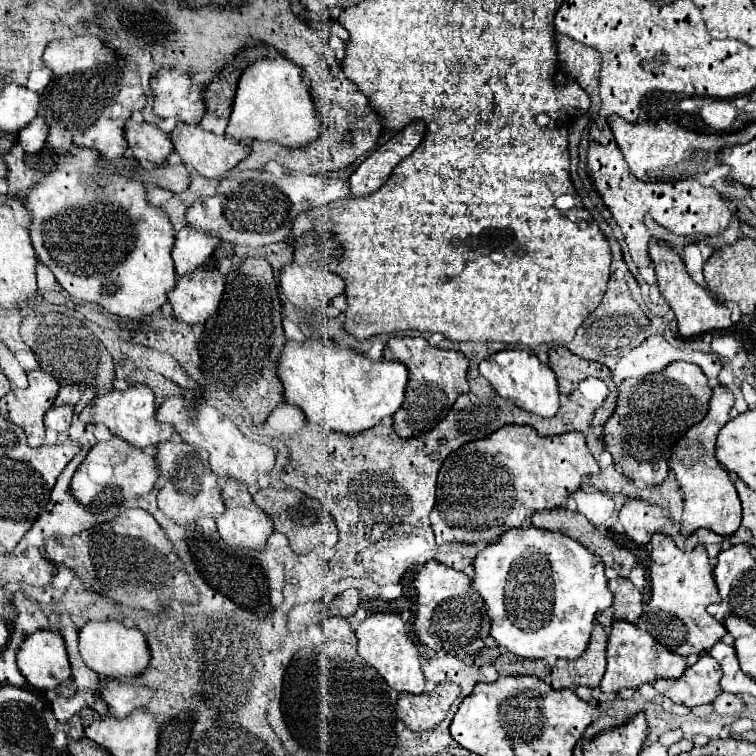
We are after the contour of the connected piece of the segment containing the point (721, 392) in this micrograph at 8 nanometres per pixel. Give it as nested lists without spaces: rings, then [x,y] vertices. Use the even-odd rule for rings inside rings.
[[[718,385],[714,389],[714,395],[710,399],[710,411],[708,415],[676,443],[672,457],[670,457],[670,469],[674,471],[682,491],[684,491],[684,513],[682,513],[682,535],[688,537],[696,529],[710,529],[718,535],[732,535],[740,527],[742,519],[742,505],[738,499],[738,493],[728,477],[728,471],[720,467],[720,463],[714,459],[714,445],[718,431],[724,427],[726,421],[730,421],[730,409],[734,405],[732,391]]]

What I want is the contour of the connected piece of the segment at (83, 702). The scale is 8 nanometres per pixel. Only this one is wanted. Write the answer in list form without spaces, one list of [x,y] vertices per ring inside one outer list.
[[[78,691],[74,697],[56,697],[52,701],[52,711],[60,723],[66,723],[72,715],[80,713],[84,707],[88,707],[94,701],[92,691]]]

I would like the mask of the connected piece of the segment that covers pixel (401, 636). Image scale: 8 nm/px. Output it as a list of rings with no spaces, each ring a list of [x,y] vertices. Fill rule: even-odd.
[[[376,613],[366,617],[356,627],[356,637],[358,637],[358,655],[372,667],[376,667],[392,689],[406,693],[424,693],[424,675],[420,669],[418,649],[408,637],[404,621],[400,619],[398,613]],[[388,617],[392,625],[388,623]]]

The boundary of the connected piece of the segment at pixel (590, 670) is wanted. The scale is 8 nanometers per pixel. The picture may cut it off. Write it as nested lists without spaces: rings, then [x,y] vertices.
[[[596,625],[588,643],[588,649],[582,653],[580,659],[568,661],[558,659],[552,667],[552,681],[554,689],[578,689],[590,687],[598,689],[600,681],[606,671],[606,641],[608,633],[602,625]]]

